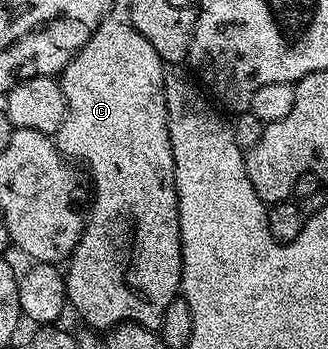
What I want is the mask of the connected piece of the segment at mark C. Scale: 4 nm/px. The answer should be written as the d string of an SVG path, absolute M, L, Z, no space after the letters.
M114 16L106 17L105 21L95 28L91 40L76 56L65 65L59 81L61 91L65 97L65 119L57 130L55 141L58 150L66 158L74 163L80 164L90 174L96 175L97 179L97 206L94 210L93 221L85 219L85 231L81 233L81 238L77 242L77 247L67 259L67 267L63 277L65 279L65 292L70 292L73 302L76 303L72 310L74 315L78 315L89 327L97 332L108 332L114 326L120 326L123 322L135 322L139 326L146 326L148 330L157 330L163 320L163 312L167 304L171 304L173 298L178 297L181 289L181 229L179 228L179 200L177 199L177 189L175 188L175 160L171 152L171 136L167 128L167 104L165 103L165 72L166 63L161 61L159 52L139 36L139 32L128 20L121 22Z

